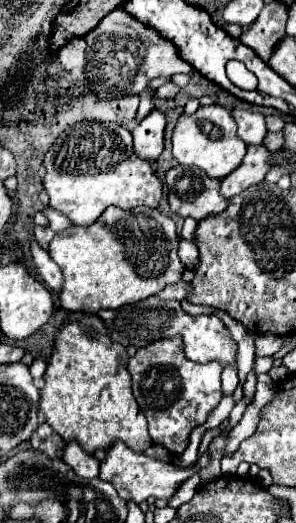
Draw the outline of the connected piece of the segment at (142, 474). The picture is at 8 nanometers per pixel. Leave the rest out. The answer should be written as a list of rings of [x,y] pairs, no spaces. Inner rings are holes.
[[[114,442],[106,450],[106,458],[100,462],[100,478],[112,482],[116,492],[120,494],[120,498],[134,500],[136,504],[146,502],[150,496],[168,500],[178,490],[178,486],[184,480],[188,480],[194,472],[196,472],[194,466],[190,466],[186,470],[176,470],[170,462],[160,462],[156,458],[142,454],[142,452],[134,452],[128,446],[124,446],[124,442]]]

